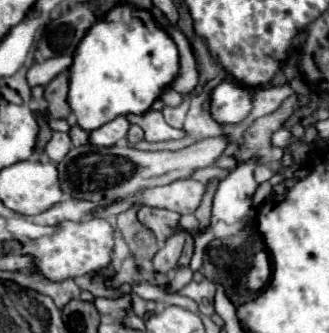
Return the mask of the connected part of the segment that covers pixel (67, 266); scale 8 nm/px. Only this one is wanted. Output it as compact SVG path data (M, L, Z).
M84 219L78 223L62 223L60 231L52 237L40 237L22 247L22 253L28 253L36 259L38 273L52 281L60 281L66 277L78 277L92 273L96 269L108 267L114 253L114 225L106 219Z

